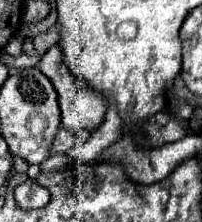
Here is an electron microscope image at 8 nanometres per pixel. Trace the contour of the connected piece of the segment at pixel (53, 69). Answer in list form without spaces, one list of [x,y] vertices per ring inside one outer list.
[[[58,45],[50,47],[50,49],[44,53],[44,57],[40,59],[40,65],[38,65],[38,67],[40,67],[40,71],[52,81],[52,85],[54,85],[54,89],[56,89],[56,93],[58,93],[58,103],[60,103],[60,111],[62,111],[62,117],[60,117],[62,123],[60,123],[60,127],[62,127],[62,129],[68,129],[68,131],[76,131],[80,139],[84,139],[86,135],[90,135],[92,131],[96,131],[96,129],[102,125],[102,121],[104,121],[108,103],[106,103],[106,99],[104,99],[98,91],[94,91],[92,87],[88,87],[88,89],[82,89],[82,87],[80,87],[78,79],[72,75],[72,71],[68,71],[68,67],[66,67],[64,61],[62,61],[62,49],[60,49]]]

